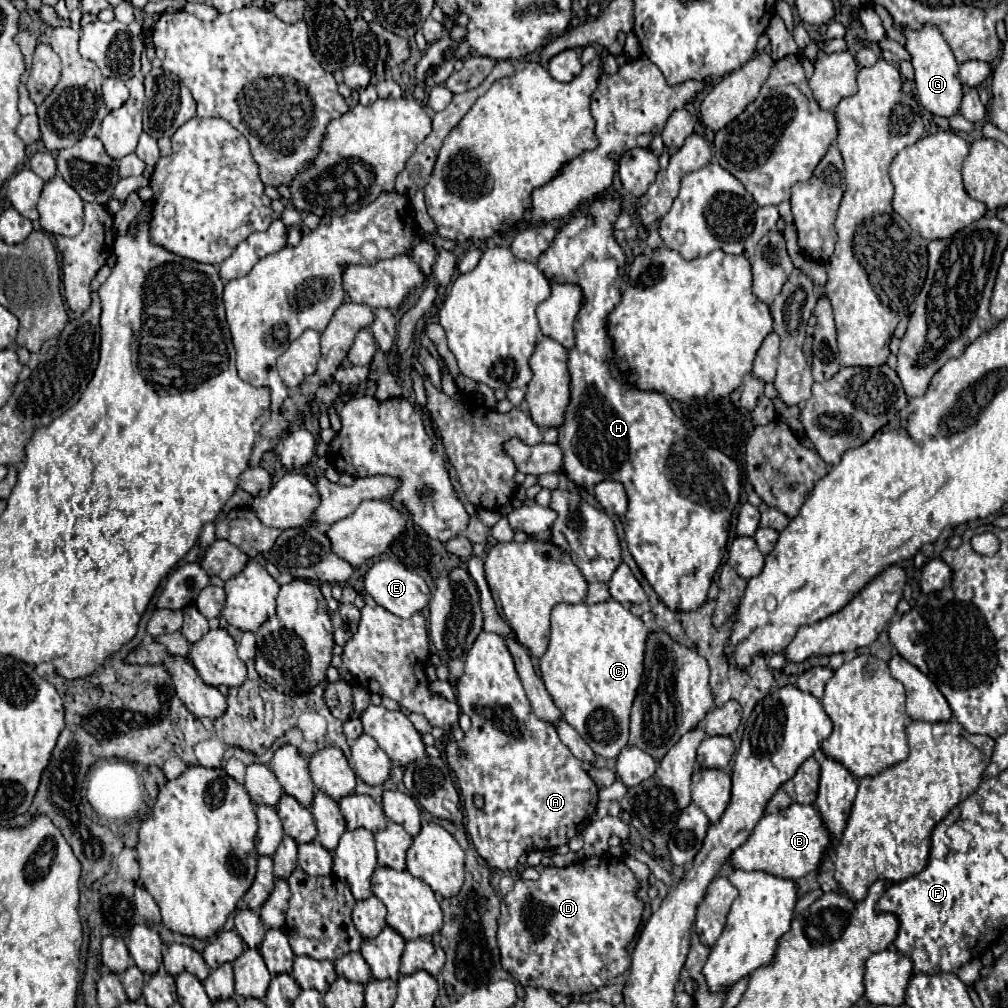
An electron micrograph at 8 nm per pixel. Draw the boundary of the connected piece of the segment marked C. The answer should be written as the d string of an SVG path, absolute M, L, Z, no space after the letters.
M608 600L602 604L558 604L552 610L552 636L546 654L540 658L542 682L552 696L562 718L576 728L582 740L602 758L616 758L628 744L628 716L636 698L636 688L644 672L644 650L650 632L644 622L626 610L620 602Z

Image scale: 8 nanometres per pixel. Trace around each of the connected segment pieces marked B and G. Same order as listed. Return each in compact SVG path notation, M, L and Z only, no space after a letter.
M792 804L778 814L764 814L748 836L746 844L730 854L730 864L738 870L760 870L778 878L798 880L816 870L828 846L830 836L818 816L818 810L814 806Z
M924 24L920 30L912 30L908 26L902 26L900 32L906 38L904 48L912 56L914 66L914 82L916 82L916 98L918 102L936 116L952 116L958 112L958 106L962 102L962 84L958 78L958 62L952 54L952 48L948 48L948 42L944 40L942 32L934 24Z

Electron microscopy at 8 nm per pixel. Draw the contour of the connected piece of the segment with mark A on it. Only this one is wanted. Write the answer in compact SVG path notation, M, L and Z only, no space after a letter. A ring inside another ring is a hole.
M482 632L482 634L476 638L472 650L468 652L464 674L460 676L460 680L458 680L458 684L456 684L456 692L458 692L458 696L456 696L456 698L458 698L458 706L460 706L462 712L466 712L466 714L470 716L472 728L464 734L464 738L462 738L460 742L452 742L452 740L446 742L446 758L448 758L450 768L456 772L458 788L460 788L460 794L462 794L462 800L464 800L466 832L468 832L468 836L472 838L472 844L474 844L476 852L486 860L486 864L488 864L490 868L496 868L496 870L512 870L512 868L516 866L518 858L520 858L522 854L526 854L526 852L534 852L534 850L554 850L554 848L558 848L558 846L562 846L562 844L568 844L576 834L580 834L580 832L590 824L590 820L592 820L592 816L594 816L594 812L596 812L598 788L596 788L594 780L588 776L588 772L584 772L582 762L576 760L576 758L570 754L570 750L560 742L560 738L558 738L554 726L552 726L550 722L540 720L540 718L532 712L532 706L528 704L528 698L526 698L524 688L522 688L522 684L520 684L520 678L518 678L518 674L516 674L516 670L514 670L512 656L510 656L506 644L504 644L504 640L502 640L498 634ZM460 750L466 750L466 752L468 752L468 756L462 758L462 760L460 760L460 754L458 754ZM474 794L482 794L482 798L484 798L484 808L482 808L482 810L472 808L472 798L474 798Z

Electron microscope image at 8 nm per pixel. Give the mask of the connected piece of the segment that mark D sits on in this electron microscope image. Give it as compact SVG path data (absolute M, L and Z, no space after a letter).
M586 858L584 864L582 862L576 862L576 864L570 864L566 868L556 868L556 866L548 866L548 868L542 868L540 872L540 878L536 882L532 880L516 880L514 884L514 890L508 892L506 896L502 896L502 906L500 906L500 918L498 918L498 948L500 948L500 964L506 972L512 974L514 980L518 980L522 986L534 986L534 988L544 988L552 994L562 994L562 996L584 996L584 994L592 994L596 992L598 988L610 984L616 976L624 974L628 968L630 968L630 952L626 950L628 944L634 940L636 932L638 932L638 926L642 922L642 908L644 904L634 896L634 890L636 890L638 882L634 880L632 872L624 866L622 860L618 858Z

